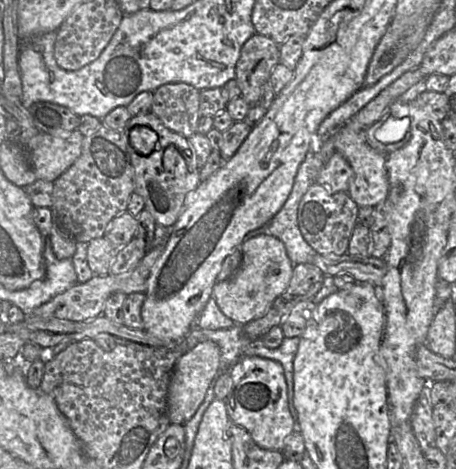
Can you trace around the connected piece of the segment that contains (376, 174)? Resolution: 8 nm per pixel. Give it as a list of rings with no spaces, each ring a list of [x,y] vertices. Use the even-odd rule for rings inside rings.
[[[342,125],[332,132],[335,151],[339,152],[353,169],[348,195],[359,207],[369,206],[375,208],[386,200],[389,194],[389,180],[385,167],[386,156],[372,148],[366,140],[366,130],[353,130]]]

